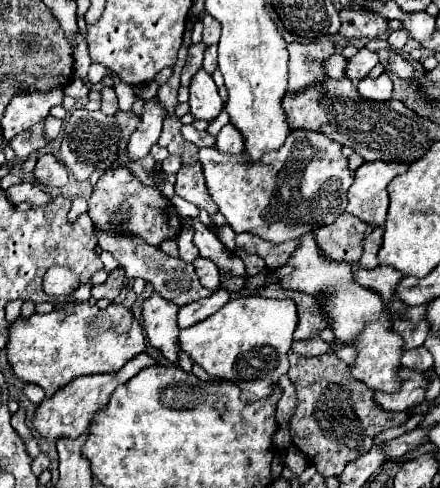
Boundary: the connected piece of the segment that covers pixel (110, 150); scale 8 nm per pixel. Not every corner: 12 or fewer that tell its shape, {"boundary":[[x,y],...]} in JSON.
{"boundary":[[73,109],[61,161],[77,181],[109,169],[139,125],[133,111]]}

